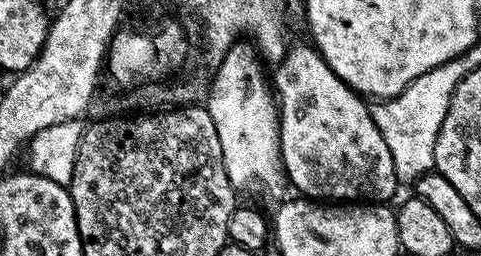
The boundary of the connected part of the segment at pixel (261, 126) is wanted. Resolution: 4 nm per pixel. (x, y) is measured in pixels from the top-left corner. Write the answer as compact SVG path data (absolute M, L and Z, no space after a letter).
M244 38L236 40L213 73L204 105L218 131L223 163L232 186L241 188L260 182L262 189L276 196L286 187L286 175L280 160L279 107L261 65L256 46Z

